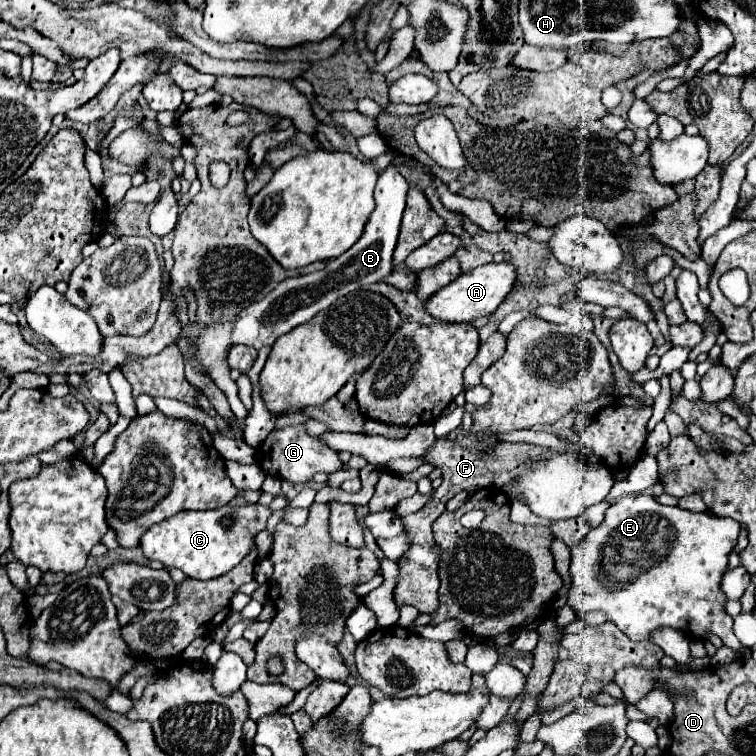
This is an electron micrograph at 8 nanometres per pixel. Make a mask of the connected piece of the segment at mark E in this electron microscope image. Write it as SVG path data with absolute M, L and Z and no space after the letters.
M647 494L623 496L607 508L605 520L571 550L573 586L567 604L573 606L577 614L601 610L633 642L645 642L661 628L673 628L679 632L691 630L691 638L705 640L709 634L715 634L727 648L741 652L744 658L752 658L751 650L743 648L735 638L733 618L725 612L727 598L721 590L721 578L727 570L729 554L737 546L737 534L739 524L731 518L717 518L705 512L697 514L679 506L669 508Z

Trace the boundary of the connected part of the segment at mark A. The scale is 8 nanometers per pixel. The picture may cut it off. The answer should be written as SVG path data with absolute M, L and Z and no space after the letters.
M491 262L491 264L483 264L477 266L469 272L459 274L453 284L443 286L441 290L437 290L427 302L423 302L425 312L441 322L471 322L473 318L479 316L489 316L509 294L509 290L513 288L515 282L515 268L509 262Z

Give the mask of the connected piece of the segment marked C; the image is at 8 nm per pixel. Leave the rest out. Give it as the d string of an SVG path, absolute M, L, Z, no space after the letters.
M227 504L205 512L177 512L141 536L141 550L145 558L159 560L165 568L179 568L189 578L213 580L237 566L243 556L255 548L253 538L257 532L265 530L269 516L271 510L261 504L249 504L243 508Z

